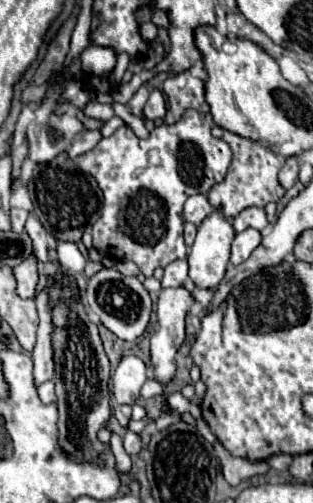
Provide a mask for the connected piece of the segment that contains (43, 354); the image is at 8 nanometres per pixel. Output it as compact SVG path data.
M41 292L35 302L37 302L37 310L39 310L39 330L37 330L37 344L35 344L35 350L31 352L31 356L35 362L35 368L33 368L35 386L41 386L43 382L53 378L53 348L51 348L51 338L49 338L53 324L49 322L45 292Z

